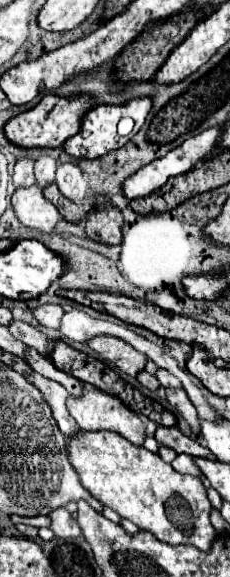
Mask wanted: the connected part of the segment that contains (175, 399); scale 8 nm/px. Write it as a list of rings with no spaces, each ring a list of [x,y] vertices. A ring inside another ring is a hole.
[[[167,389],[167,401],[169,401],[169,407],[189,423],[191,431],[193,431],[197,437],[201,437],[197,409],[195,409],[195,405],[189,401],[187,393],[185,393],[185,391],[175,391],[175,389]]]

